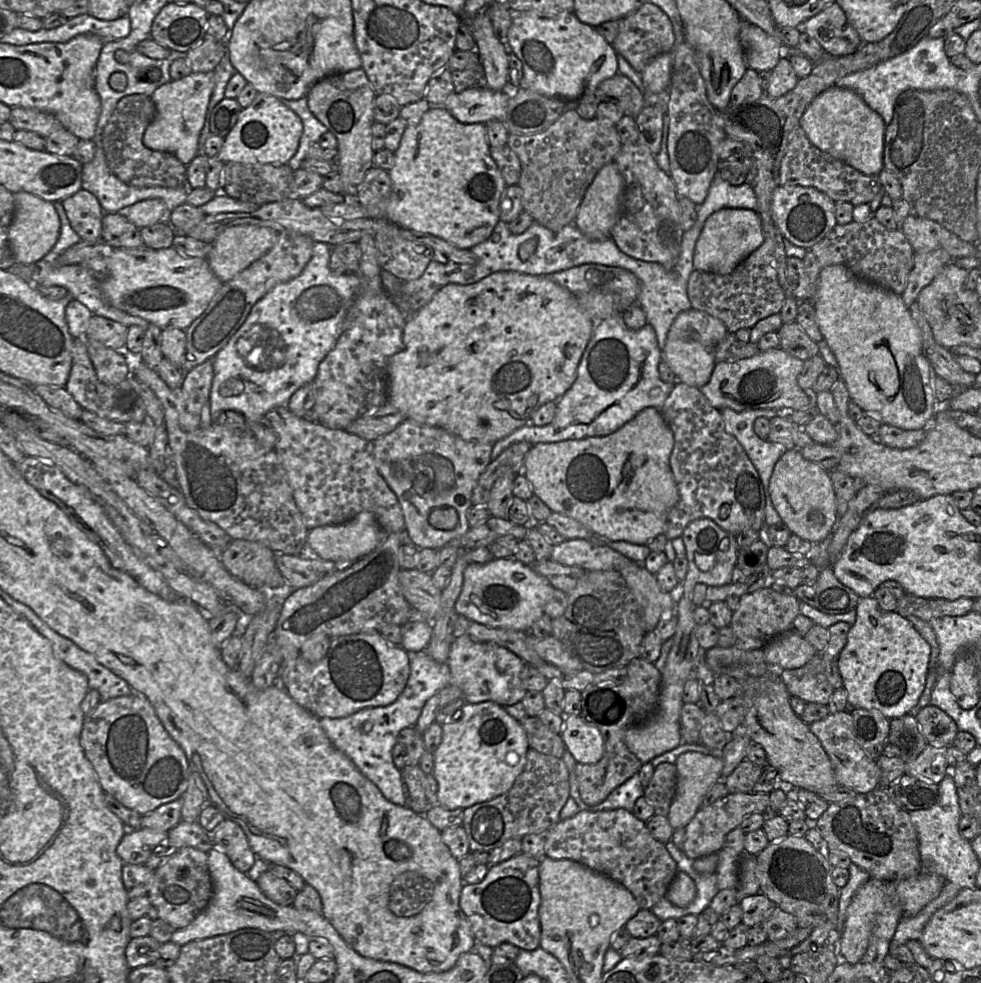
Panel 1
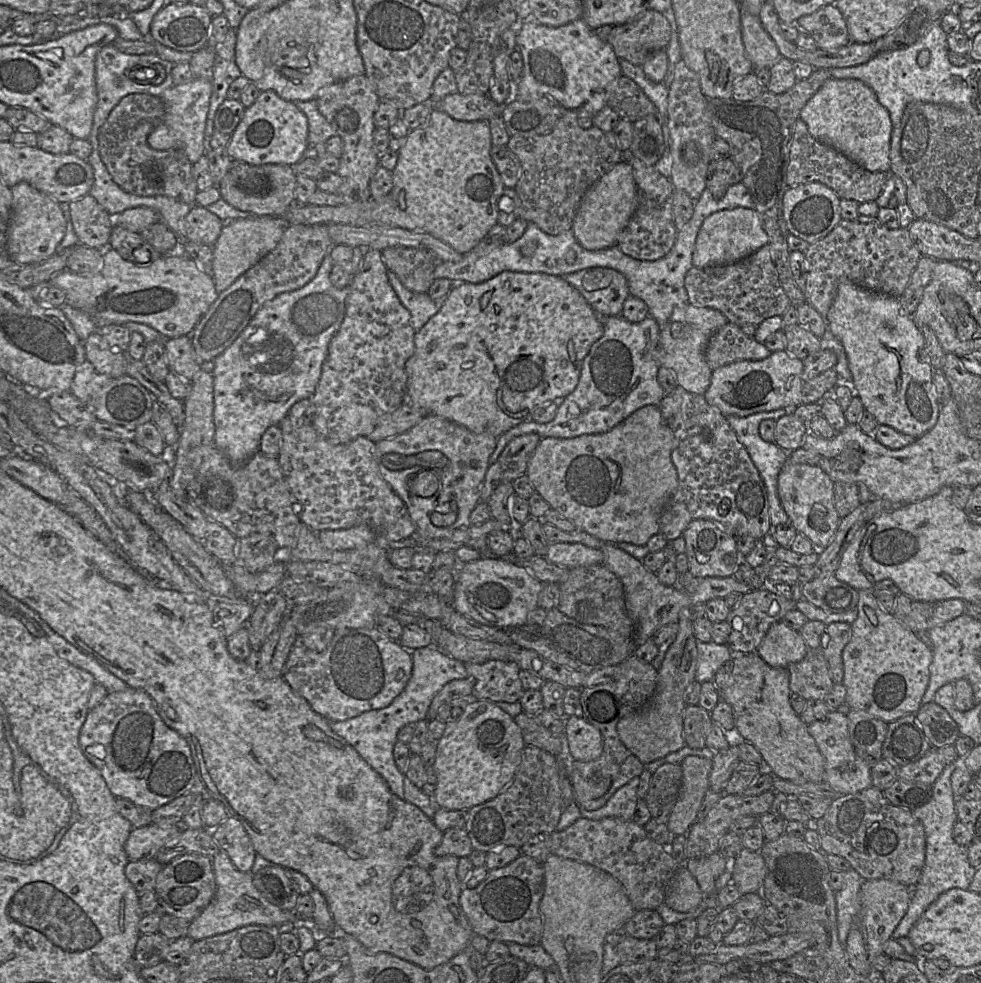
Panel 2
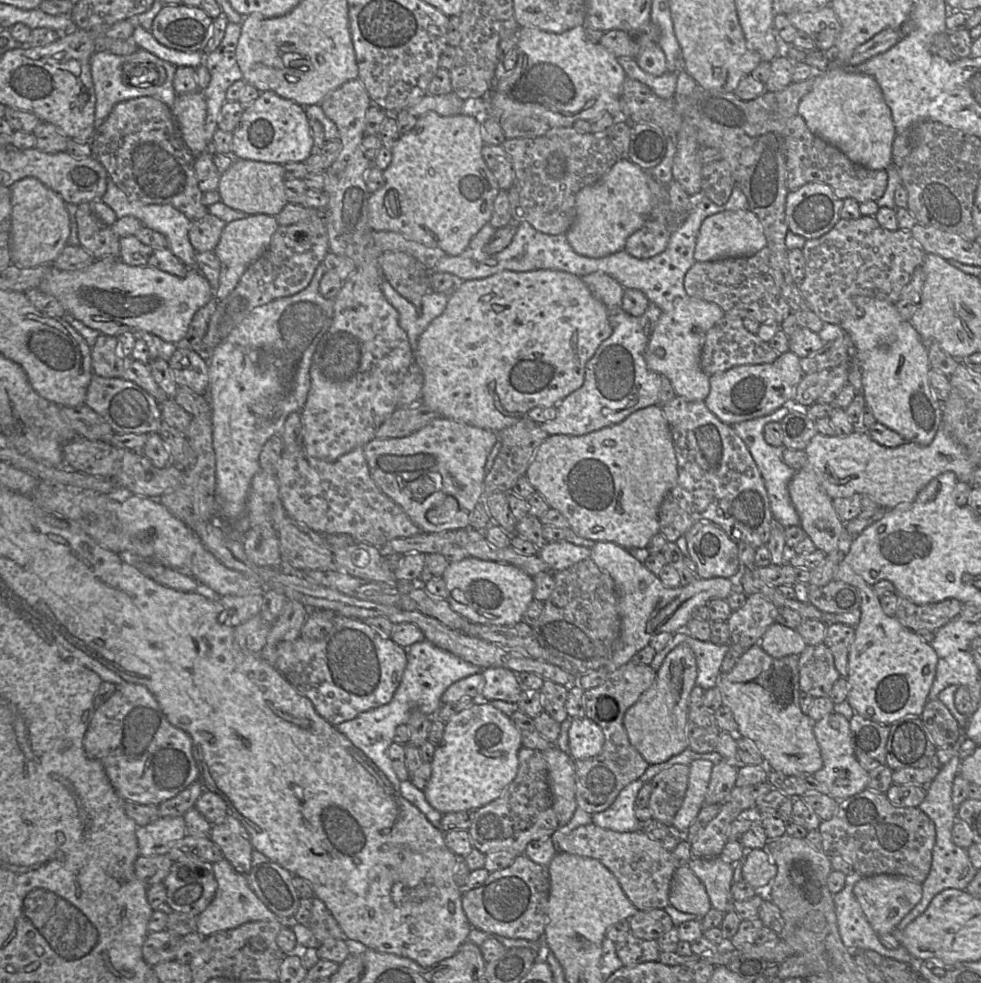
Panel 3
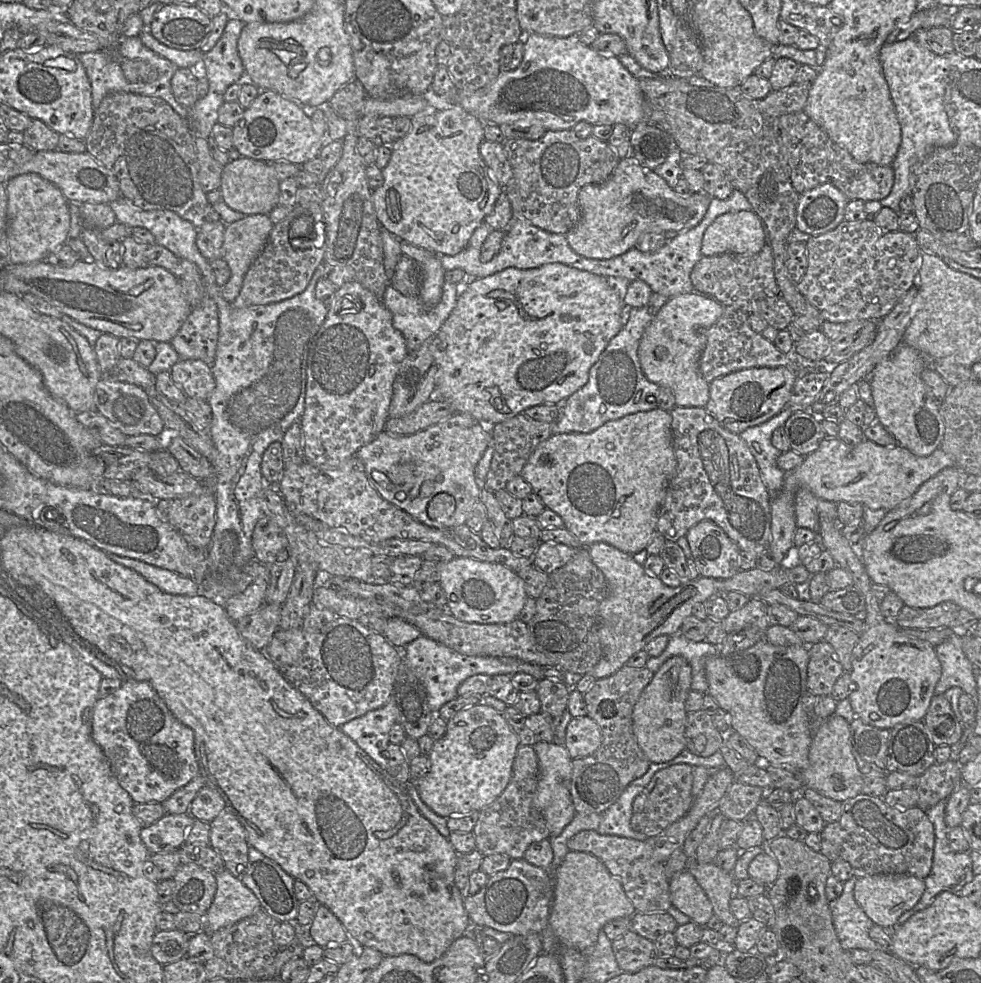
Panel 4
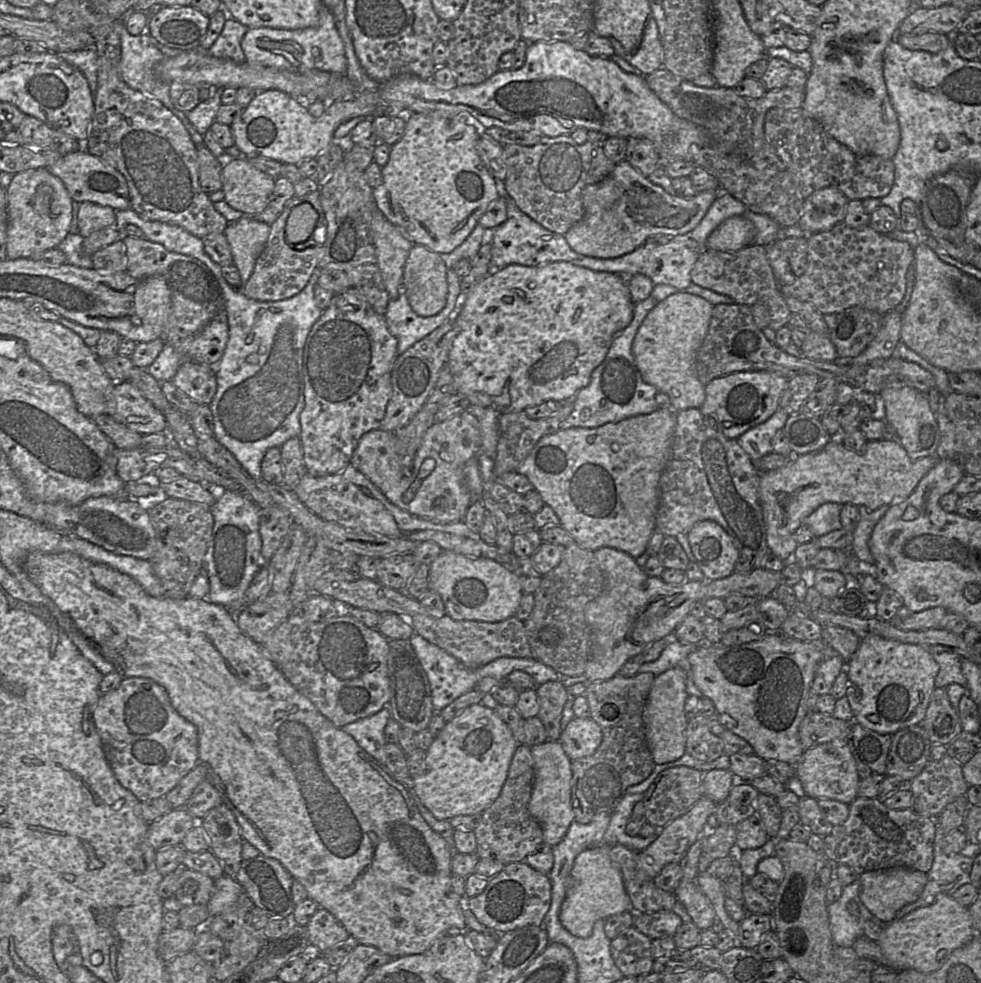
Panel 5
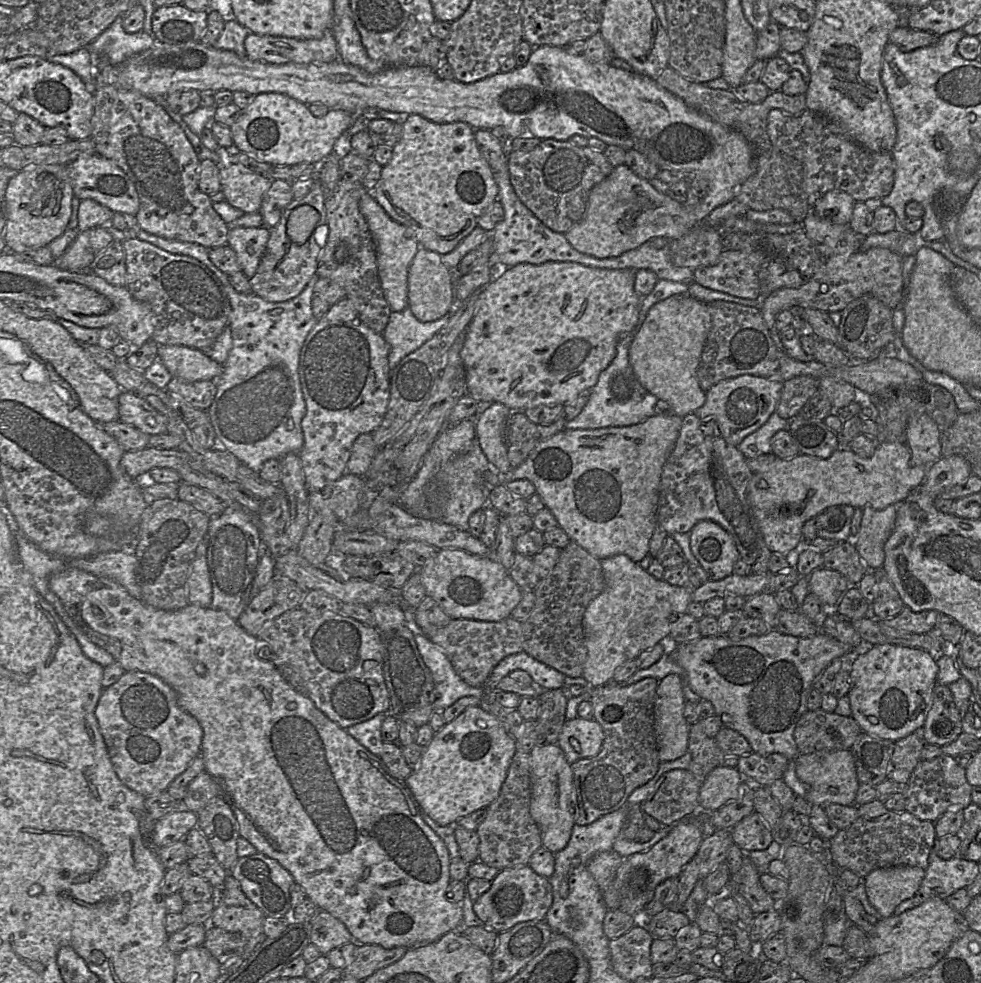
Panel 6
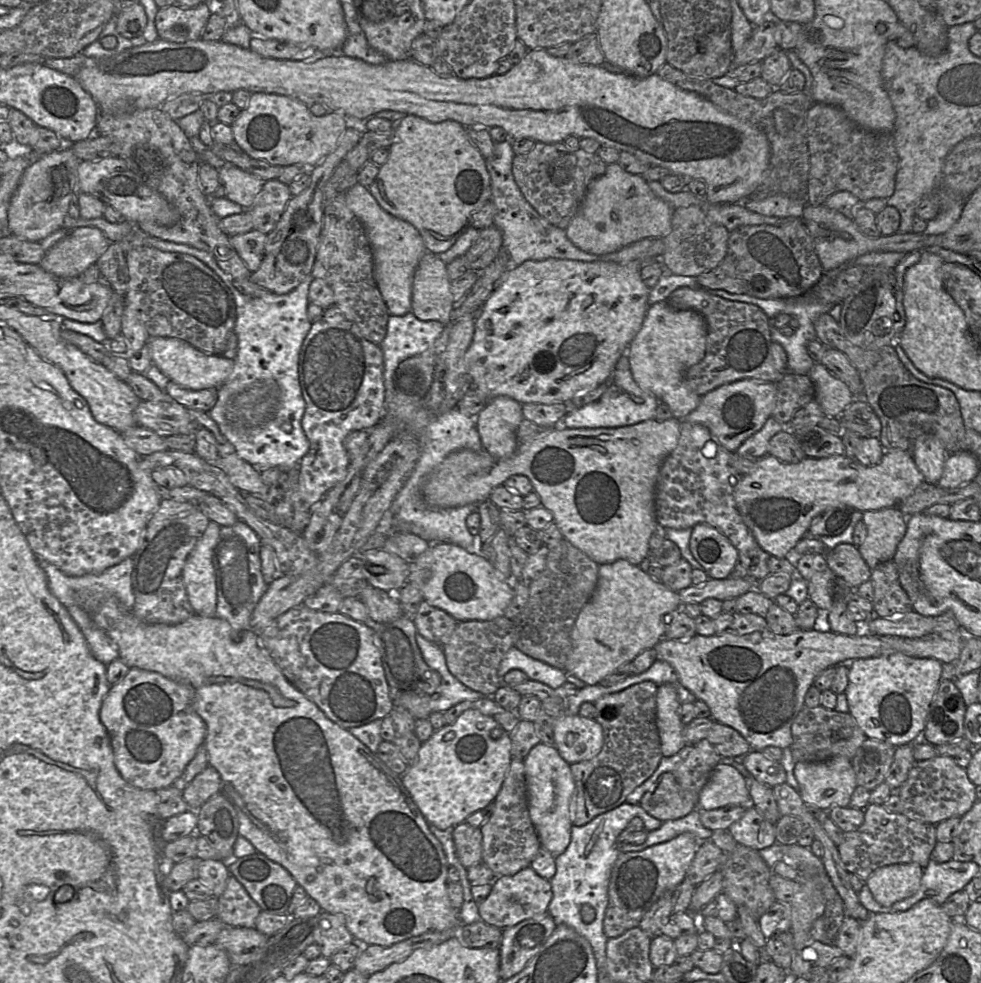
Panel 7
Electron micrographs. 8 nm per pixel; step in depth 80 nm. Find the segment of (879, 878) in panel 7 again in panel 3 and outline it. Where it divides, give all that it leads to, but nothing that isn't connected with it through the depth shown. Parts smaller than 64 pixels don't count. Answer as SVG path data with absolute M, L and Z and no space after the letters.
M879 874L862 877L853 887L853 893L874 932L891 934L904 916L921 900L922 885L903 876Z

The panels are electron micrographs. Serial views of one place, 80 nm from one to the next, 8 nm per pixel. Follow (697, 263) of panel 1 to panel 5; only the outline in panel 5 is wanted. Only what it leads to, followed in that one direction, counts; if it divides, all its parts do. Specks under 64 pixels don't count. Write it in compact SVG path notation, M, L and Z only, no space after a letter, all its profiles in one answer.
M732 216L724 220L707 238L708 250L738 251L752 243L756 229L744 216Z

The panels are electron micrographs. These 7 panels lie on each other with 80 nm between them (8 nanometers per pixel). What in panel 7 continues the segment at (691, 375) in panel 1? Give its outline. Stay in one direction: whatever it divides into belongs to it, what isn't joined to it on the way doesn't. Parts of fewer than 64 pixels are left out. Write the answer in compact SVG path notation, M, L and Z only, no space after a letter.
M666 301L648 307L642 326L627 349L630 370L635 382L660 403L669 406L673 417L685 419L701 401L686 381L686 371L705 355L707 323L693 310L677 310Z

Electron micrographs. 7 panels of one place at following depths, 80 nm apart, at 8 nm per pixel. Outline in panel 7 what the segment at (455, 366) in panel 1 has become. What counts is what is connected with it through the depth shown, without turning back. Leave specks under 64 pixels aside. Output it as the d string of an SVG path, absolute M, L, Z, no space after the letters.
M548 258L542 261L528 260L519 266L509 267L476 316L473 339L465 353L472 378L472 387L483 393L487 398L505 395L521 404L553 404L569 403L574 397L593 390L599 384L608 382L617 361L623 354L626 354L629 344L640 330L649 307L648 297L650 288L641 279L640 269L642 264L644 262L639 260L618 264L604 261L583 262Z

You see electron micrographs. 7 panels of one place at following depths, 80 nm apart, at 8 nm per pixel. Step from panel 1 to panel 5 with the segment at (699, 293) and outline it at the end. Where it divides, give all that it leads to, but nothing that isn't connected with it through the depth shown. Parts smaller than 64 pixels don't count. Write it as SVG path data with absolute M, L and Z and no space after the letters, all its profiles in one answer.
M752 243L738 251L706 250L695 262L690 275L694 284L728 296L736 304L750 307L756 303L766 305L769 312L768 327L775 332L788 324L791 312L780 292L764 246Z

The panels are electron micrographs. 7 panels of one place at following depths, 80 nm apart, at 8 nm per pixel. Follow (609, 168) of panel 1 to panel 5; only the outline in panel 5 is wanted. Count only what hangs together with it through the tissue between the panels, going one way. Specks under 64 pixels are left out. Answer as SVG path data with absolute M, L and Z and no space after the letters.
M624 159L606 178L583 189L583 218L563 236L578 254L616 258L643 245L652 235L677 236L690 232L701 222L717 197L717 190L699 192L692 197L672 196Z

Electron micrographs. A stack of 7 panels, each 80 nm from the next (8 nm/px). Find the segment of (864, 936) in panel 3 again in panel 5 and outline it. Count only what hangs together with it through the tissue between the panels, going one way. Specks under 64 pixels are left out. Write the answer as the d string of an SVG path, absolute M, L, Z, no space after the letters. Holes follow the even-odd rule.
M859 877L843 887L841 897L827 906L830 930L835 946L852 947L856 939L864 935L863 926L866 920L875 916L861 902ZM855 901L859 907L859 916L855 917L848 911L848 904Z

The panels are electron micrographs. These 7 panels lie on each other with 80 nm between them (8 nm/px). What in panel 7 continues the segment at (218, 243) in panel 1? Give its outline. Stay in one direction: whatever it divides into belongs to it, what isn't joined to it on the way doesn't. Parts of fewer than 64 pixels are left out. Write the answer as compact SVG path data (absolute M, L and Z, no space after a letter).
M251 230L230 236L230 242L251 273L256 272L263 260L267 234Z

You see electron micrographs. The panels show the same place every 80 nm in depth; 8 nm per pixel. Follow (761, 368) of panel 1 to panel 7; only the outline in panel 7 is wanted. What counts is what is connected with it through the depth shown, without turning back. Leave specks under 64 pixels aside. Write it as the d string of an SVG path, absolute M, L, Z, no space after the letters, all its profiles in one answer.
M742 379L724 384L701 397L700 404L685 419L702 424L729 451L735 452L750 436L758 432L772 416L777 395L777 383Z

